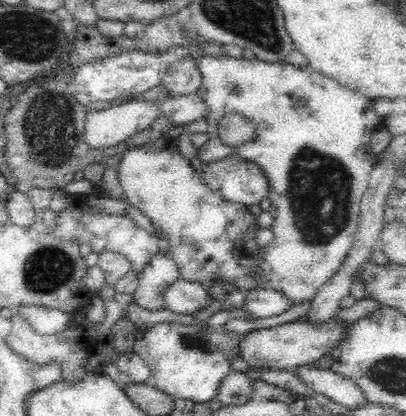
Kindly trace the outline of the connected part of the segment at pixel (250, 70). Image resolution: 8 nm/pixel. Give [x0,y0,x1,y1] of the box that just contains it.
[193,55,381,305]

